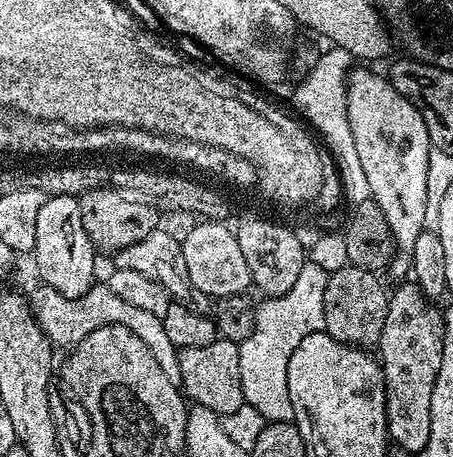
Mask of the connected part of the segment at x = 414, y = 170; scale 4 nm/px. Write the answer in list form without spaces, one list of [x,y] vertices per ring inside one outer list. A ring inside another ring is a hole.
[[[352,70],[347,77],[347,112],[349,129],[353,129],[353,145],[357,145],[357,157],[365,168],[371,198],[385,213],[391,236],[395,242],[395,254],[389,264],[389,272],[395,281],[402,280],[411,270],[413,249],[417,237],[427,227],[425,221],[425,180],[429,174],[431,138],[423,120],[423,113],[410,103],[397,89],[393,89],[386,74],[375,71]]]

